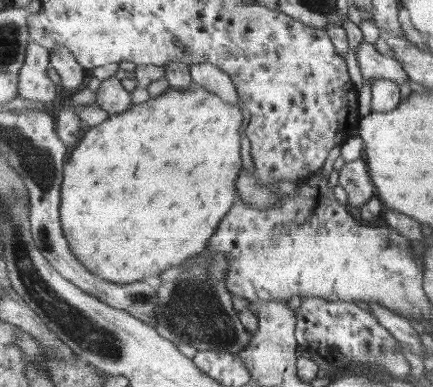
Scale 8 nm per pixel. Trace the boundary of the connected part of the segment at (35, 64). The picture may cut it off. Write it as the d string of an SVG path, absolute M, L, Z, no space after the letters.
M30 40L19 78L19 96L46 105L56 100L60 85L50 78L50 67L51 51Z

